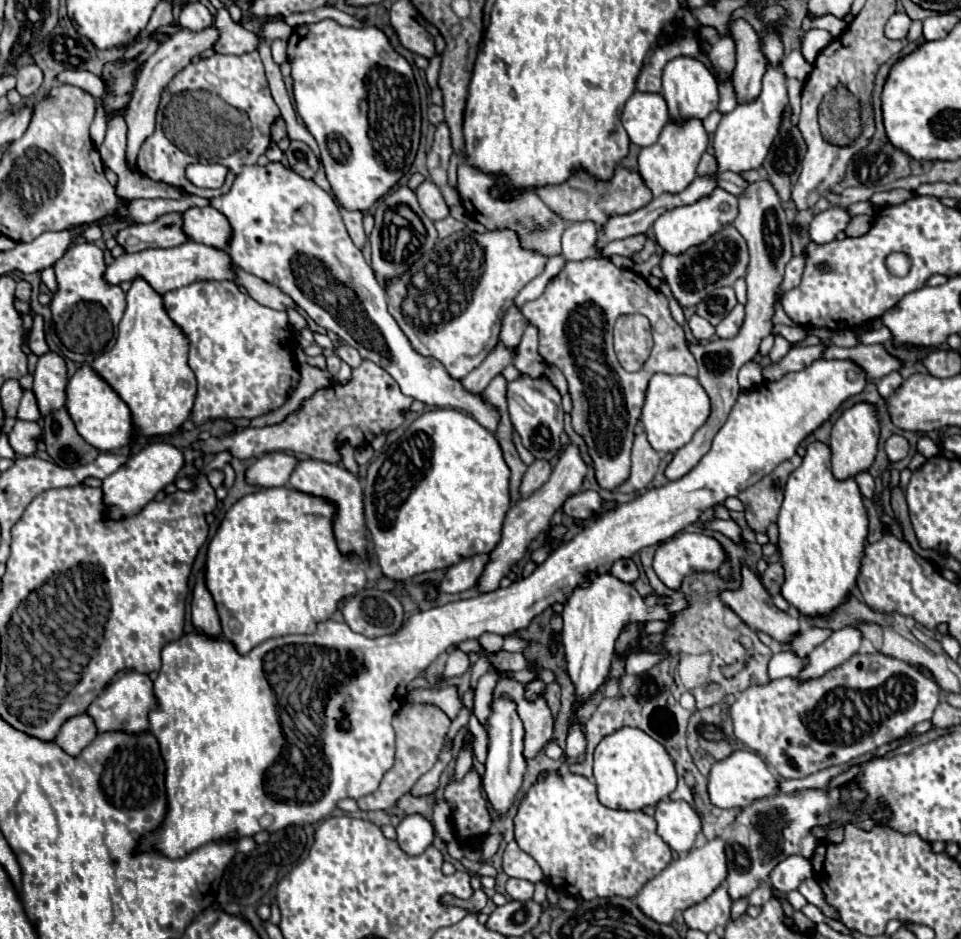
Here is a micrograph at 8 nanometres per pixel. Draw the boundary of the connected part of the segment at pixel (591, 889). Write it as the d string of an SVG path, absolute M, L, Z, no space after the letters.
M568 772L566 776L548 774L544 782L532 784L514 818L514 834L518 846L528 852L542 868L546 884L550 884L558 892L566 890L570 896L582 900L610 896L634 898L640 892L640 886L660 874L660 870L664 870L672 860L672 850L658 836L656 820L652 816L644 814L642 810L626 812L602 806L596 794L596 784L572 772Z

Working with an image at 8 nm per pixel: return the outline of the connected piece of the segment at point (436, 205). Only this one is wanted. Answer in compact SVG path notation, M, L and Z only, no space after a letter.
M426 180L424 184L420 184L418 190L416 190L416 196L418 196L418 202L420 202L424 214L426 214L432 222L444 220L444 218L450 214L448 204L444 202L442 192L440 192L440 188L438 188L434 182L428 182L428 180Z

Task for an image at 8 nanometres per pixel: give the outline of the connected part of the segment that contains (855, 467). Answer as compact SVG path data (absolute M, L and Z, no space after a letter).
M862 402L842 412L842 416L832 426L830 444L828 444L832 452L832 474L836 480L856 478L858 474L866 472L874 464L876 450L878 450L878 434L880 434L880 424L870 404Z

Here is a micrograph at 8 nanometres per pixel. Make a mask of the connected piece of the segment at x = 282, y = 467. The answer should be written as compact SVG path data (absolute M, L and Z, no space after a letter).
M270 452L258 458L254 466L248 468L246 480L256 486L288 486L288 480L298 466L298 460L286 452Z

